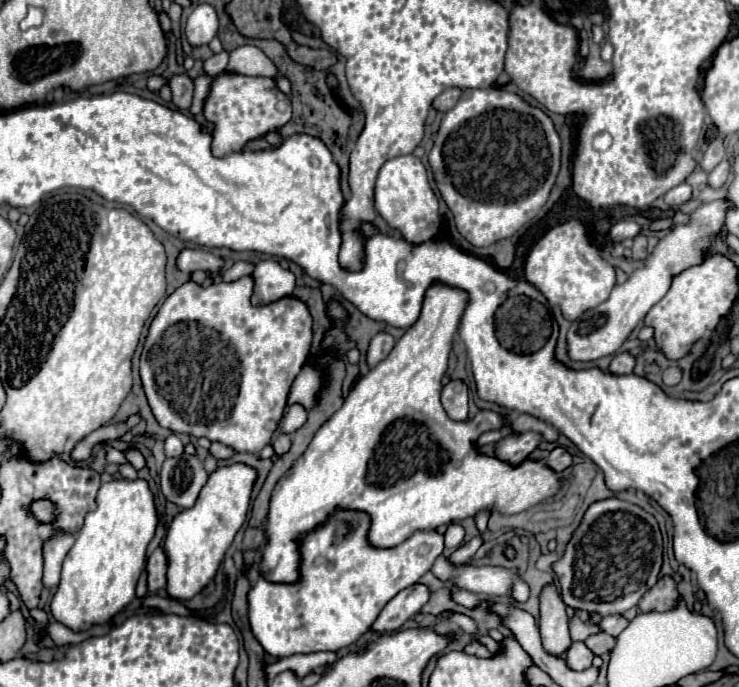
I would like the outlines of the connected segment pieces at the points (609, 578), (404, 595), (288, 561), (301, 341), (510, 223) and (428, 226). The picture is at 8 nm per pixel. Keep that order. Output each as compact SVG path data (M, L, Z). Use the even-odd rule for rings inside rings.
M613 497L597 501L587 509L579 529L567 543L565 555L553 569L561 579L561 597L565 605L587 613L621 615L635 607L641 595L657 583L661 563L663 541L655 517L629 501Z
M415 583L403 591L399 591L379 613L375 623L371 625L371 631L377 633L389 633L397 631L409 617L417 615L421 607L429 601L429 587L425 583Z
M433 283L427 293L425 293L425 301L423 301L423 309L421 309L421 315L417 319L415 325L411 325L405 335L395 343L393 351L377 365L373 367L365 377L361 377L357 381L357 385L351 389L349 397L345 399L343 407L315 433L311 445L307 447L307 451L295 461L295 465L281 477L281 481L277 483L277 487L273 489L273 497L271 497L271 509L269 509L269 527L265 531L267 535L267 541L265 545L261 547L261 561L257 563L257 571L261 571L265 575L265 579L269 581L275 581L275 583L291 583L291 581L297 581L299 577L299 551L297 551L297 539L309 531L313 531L319 523L325 521L327 513L331 513L331 509L335 509L337 505L341 505L343 509L363 509L367 513L371 513L371 529L369 529L369 541L371 545L375 547L395 547L399 545L401 541L405 541L413 531L417 529L437 529L439 525L447 525L447 523L453 523L453 521L461 521L461 519L467 519L467 517L475 517L477 513L481 511L491 511L491 513L501 513L501 515L513 515L513 513L521 513L553 495L557 495L563 487L563 479L559 477L559 473L555 473L551 467L547 467L543 461L535 461L535 459L525 459L521 461L519 465L511 465L507 461L501 461L497 457L489 457L485 453L479 451L477 447L477 439L479 435L485 431L485 411L481 411L479 415L475 415L471 421L451 421L447 417L447 413L443 411L441 407L441 401L439 401L439 395L441 395L441 379L447 371L447 365L449 365L449 353L451 353L451 347L453 347L453 337L457 335L459 331L459 323L461 323L461 317L465 313L465 307L467 307L467 293L463 289L457 289L457 287L451 287L451 285L443 285L443 283Z
M251 275L231 283L211 283L209 287L189 279L159 307L149 325L139 367L149 407L161 427L173 433L207 437L209 441L219 441L235 451L247 453L259 453L271 443L283 417L291 383L309 359L313 321L307 305L293 295L255 307L249 301L253 285Z
M499 87L465 89L459 103L441 121L429 153L429 165L459 233L475 247L489 247L495 241L515 235L549 199L561 169L561 137L551 117L543 109L529 105L517 93Z
M401 155L389 159L377 177L375 183L375 209L379 215L389 223L391 229L397 229L405 241L413 245L421 245L433 239L439 231L439 201L429 185L427 171L419 157L415 155Z

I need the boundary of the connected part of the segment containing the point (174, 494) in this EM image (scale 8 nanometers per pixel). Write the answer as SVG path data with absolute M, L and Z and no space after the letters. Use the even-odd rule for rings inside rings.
M187 453L165 459L159 477L161 477L163 495L171 503L181 505L185 509L197 501L199 491L203 489L203 485L209 479L199 457L187 455Z

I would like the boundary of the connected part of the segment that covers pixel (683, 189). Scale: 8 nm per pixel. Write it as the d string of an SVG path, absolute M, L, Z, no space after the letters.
M681 183L665 193L665 203L671 207L679 207L687 199L691 199L691 185L689 183Z

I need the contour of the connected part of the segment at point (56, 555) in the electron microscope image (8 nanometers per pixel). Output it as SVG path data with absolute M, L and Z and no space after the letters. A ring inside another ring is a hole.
M59 533L59 535L51 537L49 541L45 541L45 545L43 545L43 557L45 557L43 583L47 587L55 587L59 583L63 559L69 553L69 549L73 547L73 543L75 543L75 537L67 535L67 533Z

